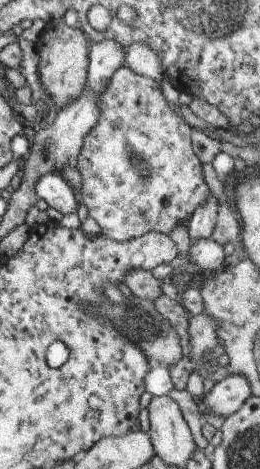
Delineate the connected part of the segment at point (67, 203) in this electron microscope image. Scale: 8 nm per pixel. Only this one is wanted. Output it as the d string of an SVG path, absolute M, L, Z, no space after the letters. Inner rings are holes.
M62 173L43 174L37 182L36 190L40 199L55 208L57 211L67 214L75 214L79 203L75 199L75 193Z

